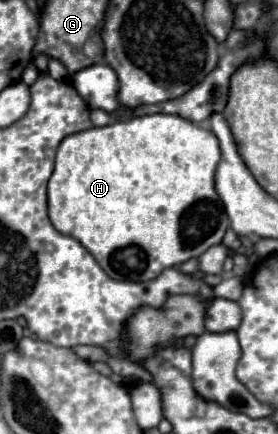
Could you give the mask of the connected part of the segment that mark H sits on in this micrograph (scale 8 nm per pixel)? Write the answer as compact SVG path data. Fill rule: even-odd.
M157 113L157 115L129 117L129 119L119 119L105 127L91 127L87 131L73 133L61 141L61 145L56 151L55 171L49 179L49 191L47 191L49 193L49 219L59 233L75 237L95 257L95 261L101 265L101 269L109 277L125 279L125 281L151 281L163 269L177 267L189 259L195 259L201 253L205 253L209 247L219 245L223 241L223 235L229 227L229 219L227 219L227 213L215 191L215 169L217 169L219 159L221 159L221 149L219 149L219 141L217 141L215 133L209 129L197 127L195 123L191 123L189 119L183 119L179 115Z

